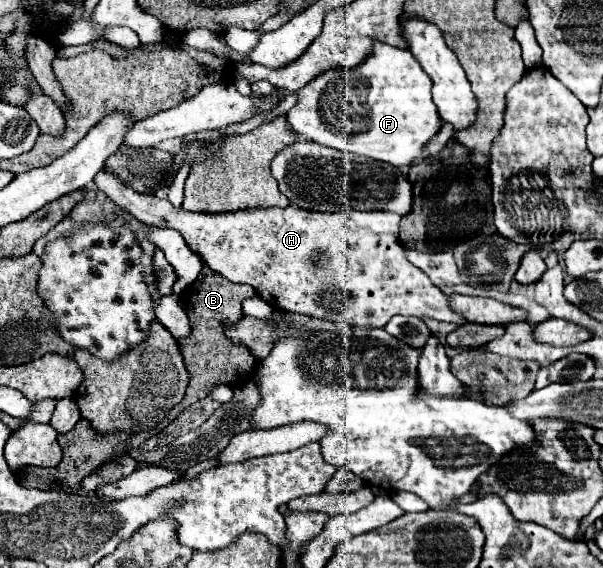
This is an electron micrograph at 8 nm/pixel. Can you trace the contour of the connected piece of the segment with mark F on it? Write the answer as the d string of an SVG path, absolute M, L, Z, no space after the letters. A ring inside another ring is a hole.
M374 40L374 54L358 64L358 68L334 68L322 72L322 76L316 76L306 88L296 92L298 102L286 112L288 128L300 136L300 140L312 140L322 146L368 156L400 168L420 156L426 142L440 128L440 116L432 102L430 88L432 80L410 50L378 44L378 40ZM350 92L368 92L368 104L366 96L352 104L348 98ZM340 108L348 108L344 120L348 120L348 112L362 114L358 116L358 130L346 132L348 128L340 126Z

